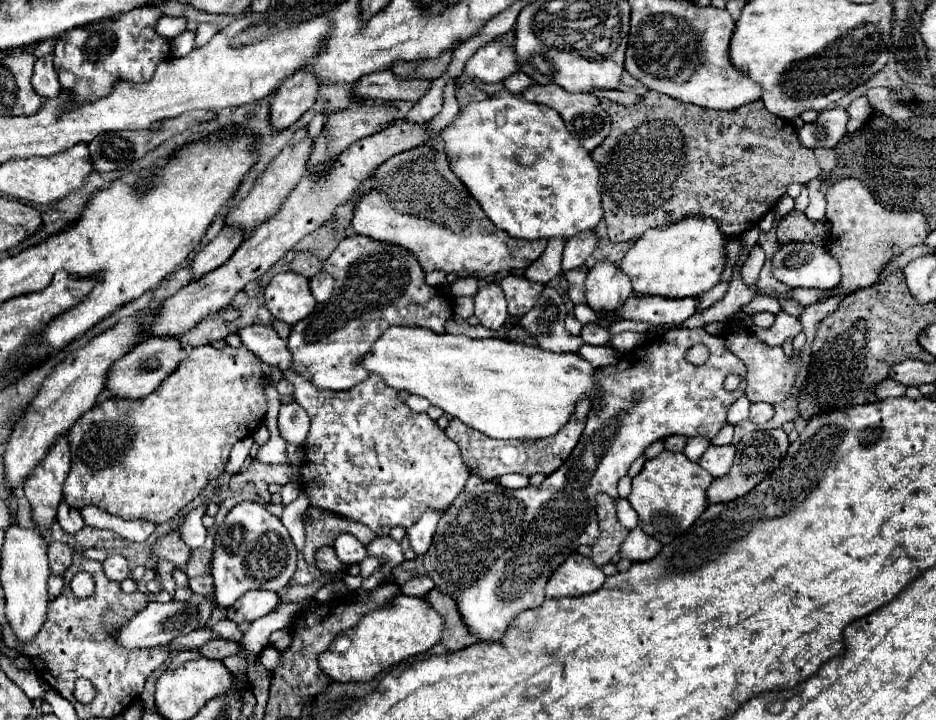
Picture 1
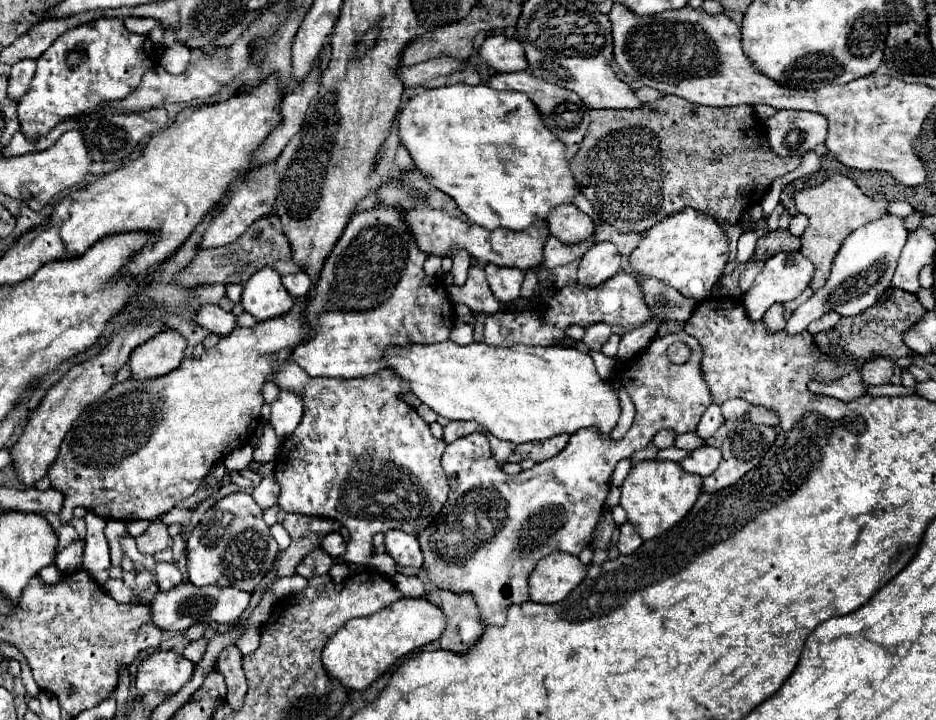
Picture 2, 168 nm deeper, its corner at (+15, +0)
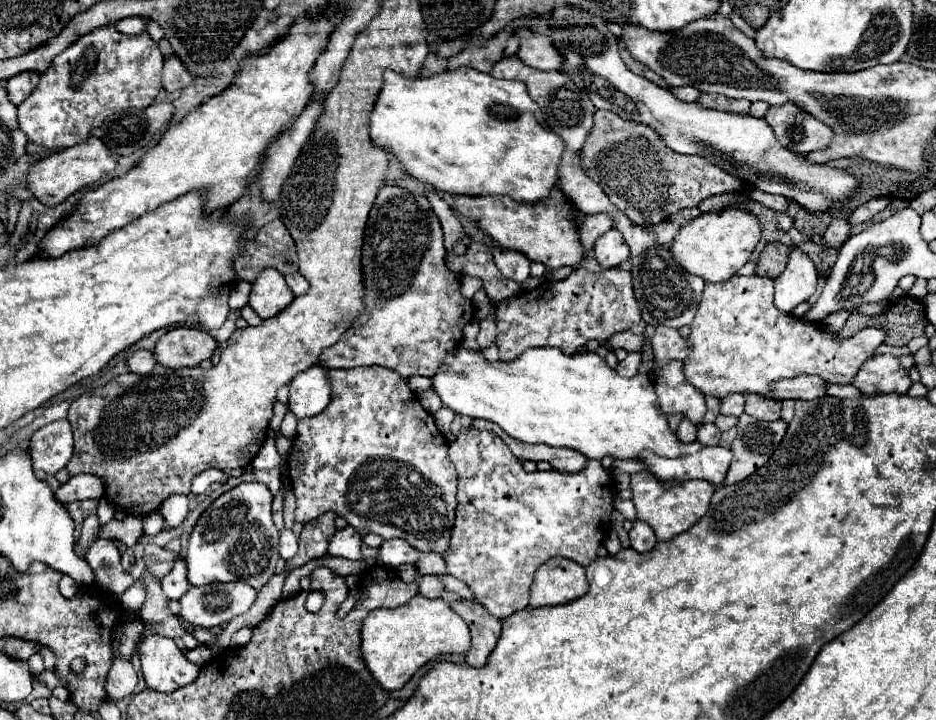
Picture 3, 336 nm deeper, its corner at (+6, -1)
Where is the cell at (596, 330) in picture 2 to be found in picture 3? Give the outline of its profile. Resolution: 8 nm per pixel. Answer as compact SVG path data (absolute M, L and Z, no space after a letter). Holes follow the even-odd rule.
M622 331L622 333L612 335L606 343L608 343L608 345L612 345L614 349L622 347L622 349L626 349L626 351L630 353L630 351L642 351L644 341L646 341L646 337L644 337L644 335L634 335L632 331Z

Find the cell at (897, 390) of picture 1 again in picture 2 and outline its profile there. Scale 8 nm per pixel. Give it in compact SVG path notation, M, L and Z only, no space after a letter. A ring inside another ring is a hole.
M855 370L839 380L833 380L829 384L819 384L819 382L809 382L809 390L815 392L815 394L825 394L825 396L831 396L831 398L837 398L837 400L845 400L845 402L851 402L859 396L865 394L867 386L863 384L861 380L861 372Z

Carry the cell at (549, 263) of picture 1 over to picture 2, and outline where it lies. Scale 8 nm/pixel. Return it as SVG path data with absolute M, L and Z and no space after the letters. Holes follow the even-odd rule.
M549 236L547 242L545 242L545 248L543 248L543 262L541 262L539 270L551 270L555 266L569 264L569 262L581 258L591 244L593 244L593 238L589 238L589 240L581 242L581 244L567 246L567 244L559 242L555 236Z

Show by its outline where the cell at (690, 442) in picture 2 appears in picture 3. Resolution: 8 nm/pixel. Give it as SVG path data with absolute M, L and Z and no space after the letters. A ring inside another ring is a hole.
M704 423L698 427L698 441L702 445L718 445L720 441L720 429L716 423Z

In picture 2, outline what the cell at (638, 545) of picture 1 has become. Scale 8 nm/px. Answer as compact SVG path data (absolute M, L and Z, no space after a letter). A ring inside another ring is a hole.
M625 522L623 526L619 526L617 548L619 548L621 554L633 554L641 544L643 544L641 536L635 532L635 528L629 522Z

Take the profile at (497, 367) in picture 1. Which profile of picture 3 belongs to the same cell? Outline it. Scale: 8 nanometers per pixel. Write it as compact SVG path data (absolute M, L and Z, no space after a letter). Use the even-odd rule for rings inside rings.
M460 345L446 355L438 373L432 377L432 389L454 413L468 415L472 419L494 421L510 437L520 439L522 443L568 447L582 453L586 459L640 459L658 481L684 483L690 479L704 479L718 487L722 485L732 461L732 451L726 447L706 447L698 445L698 441L682 443L676 431L670 429L668 417L660 413L654 383L644 373L638 373L630 379L620 377L596 353L564 355L558 349L538 347L528 349L512 363L488 363L482 353L464 349Z

